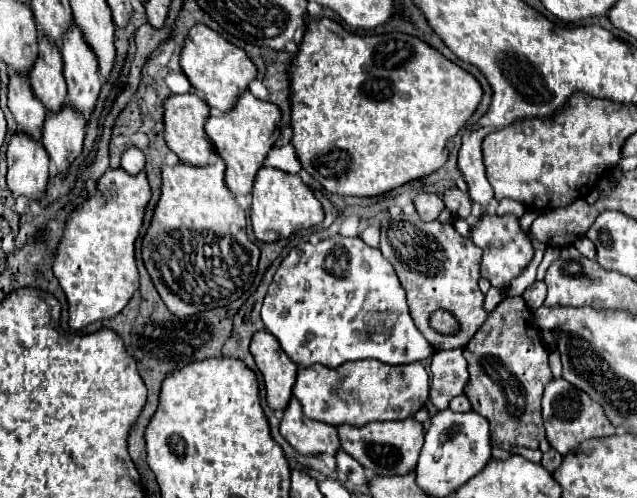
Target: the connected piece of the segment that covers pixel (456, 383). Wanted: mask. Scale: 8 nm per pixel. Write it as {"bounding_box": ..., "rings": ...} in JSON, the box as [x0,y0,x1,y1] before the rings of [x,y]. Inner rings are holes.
{"bounding_box":[430,348,468,410],"rings":[[[462,348],[434,352],[430,398],[438,410],[448,408],[450,400],[464,392],[466,382],[468,382],[468,368],[462,356]]]}

